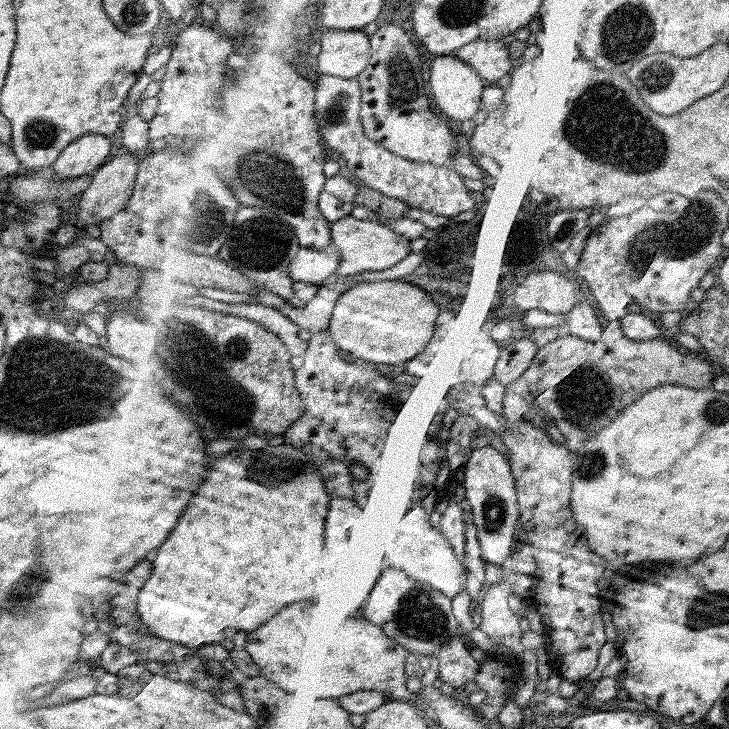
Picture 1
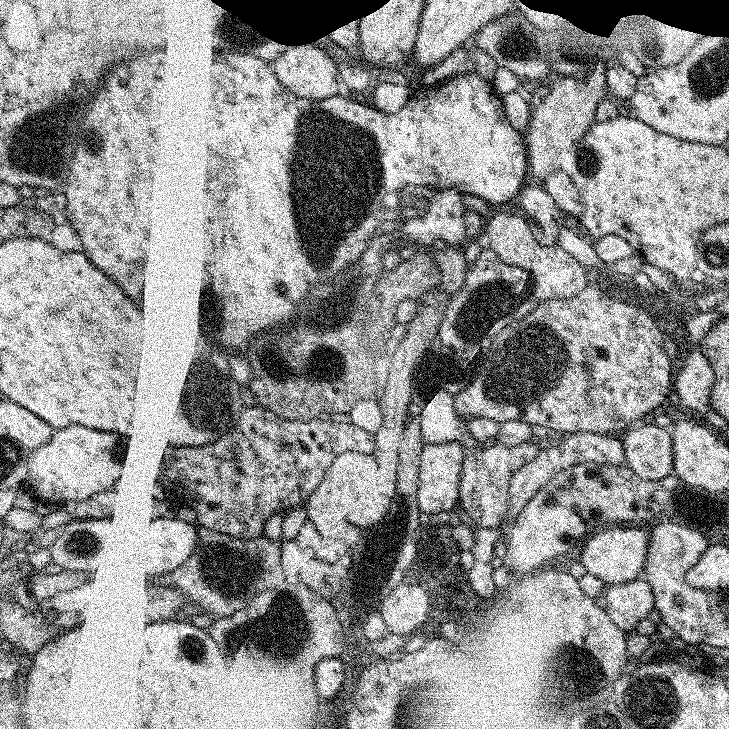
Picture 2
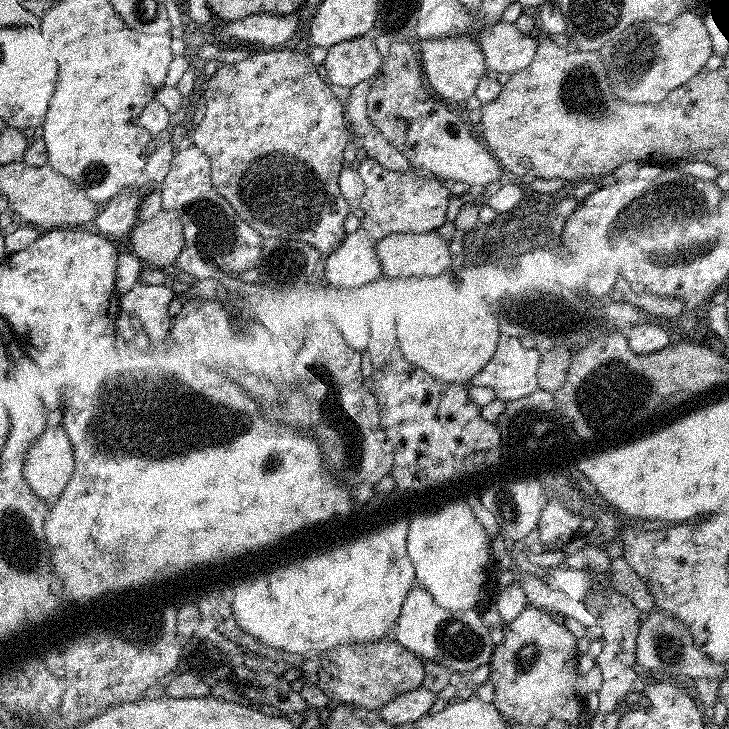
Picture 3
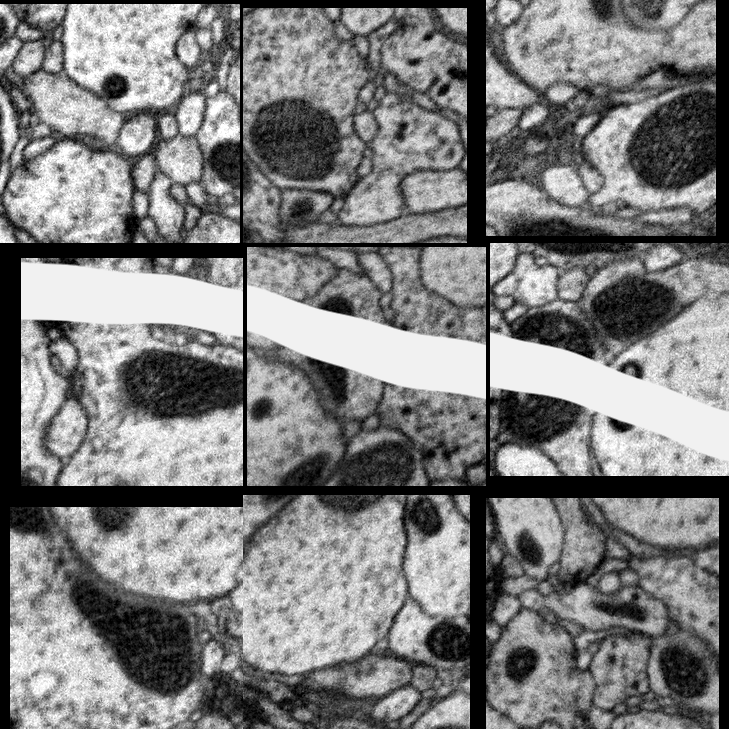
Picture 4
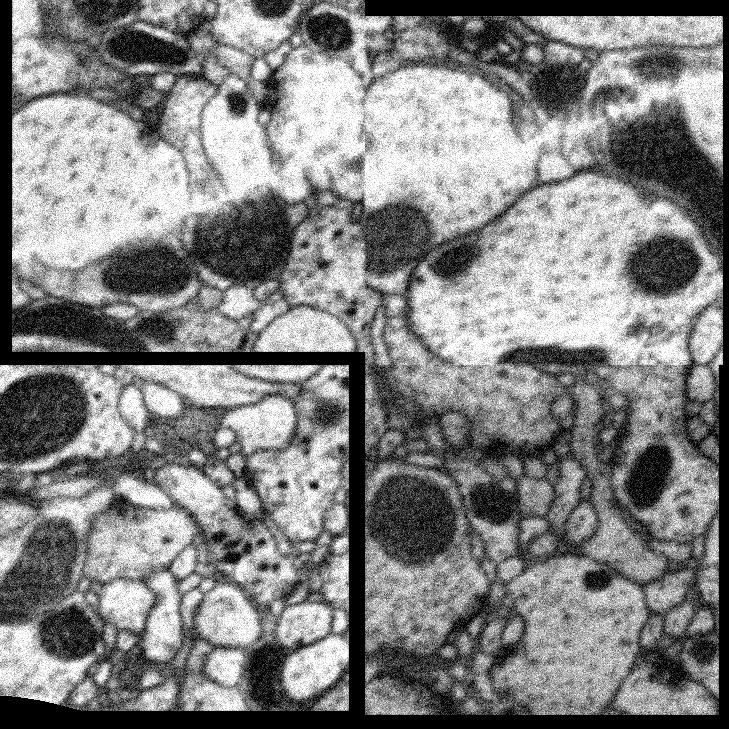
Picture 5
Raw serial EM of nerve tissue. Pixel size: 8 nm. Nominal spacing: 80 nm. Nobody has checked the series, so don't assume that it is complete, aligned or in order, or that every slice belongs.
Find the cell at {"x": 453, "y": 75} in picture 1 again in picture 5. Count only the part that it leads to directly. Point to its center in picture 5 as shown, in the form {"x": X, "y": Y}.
{"x": 225, "y": 618}

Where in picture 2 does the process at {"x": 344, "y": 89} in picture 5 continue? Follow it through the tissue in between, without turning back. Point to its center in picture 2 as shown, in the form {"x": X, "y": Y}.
{"x": 81, "y": 464}

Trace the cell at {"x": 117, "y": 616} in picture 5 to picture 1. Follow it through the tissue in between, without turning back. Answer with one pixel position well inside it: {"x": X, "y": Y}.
{"x": 490, "y": 58}

